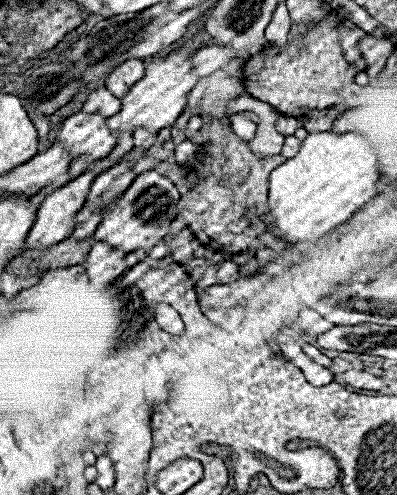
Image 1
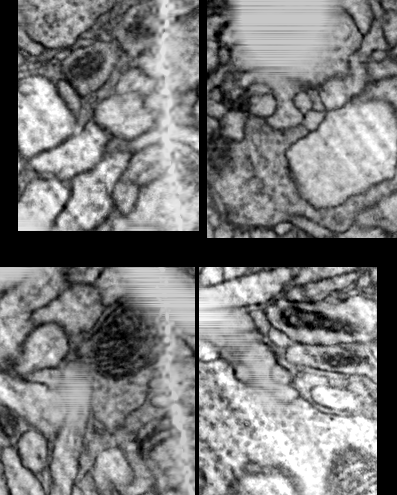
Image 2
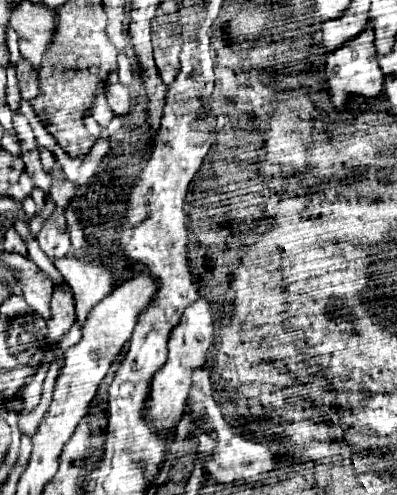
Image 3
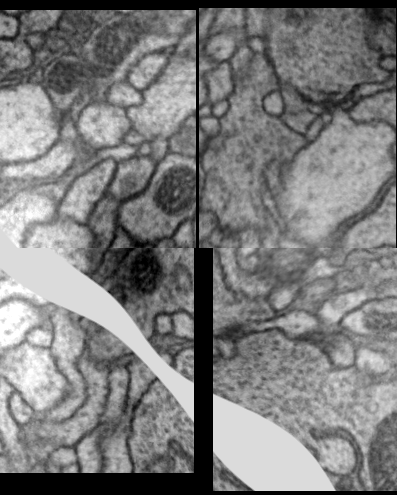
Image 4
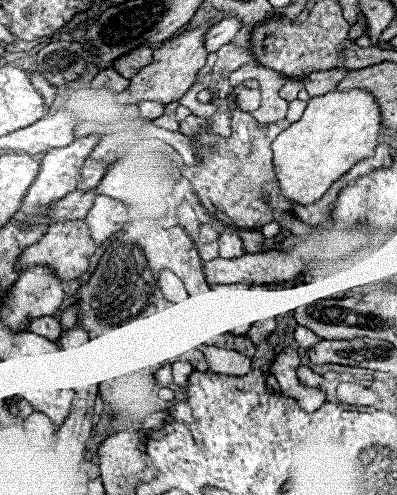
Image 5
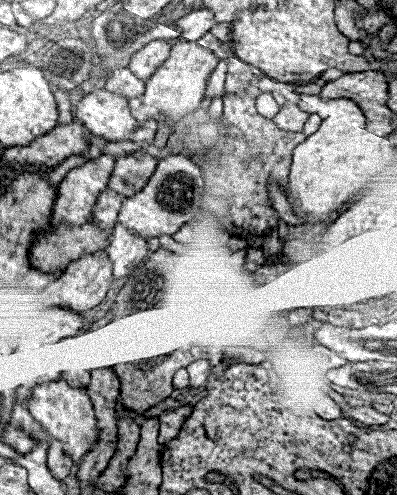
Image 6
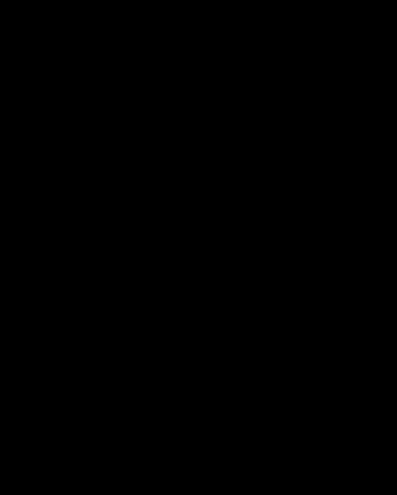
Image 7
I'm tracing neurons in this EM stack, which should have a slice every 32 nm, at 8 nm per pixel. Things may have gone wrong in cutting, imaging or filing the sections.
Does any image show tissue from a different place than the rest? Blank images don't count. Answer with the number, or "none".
3

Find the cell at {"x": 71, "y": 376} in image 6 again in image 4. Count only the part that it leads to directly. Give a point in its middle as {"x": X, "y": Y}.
{"x": 41, "y": 337}

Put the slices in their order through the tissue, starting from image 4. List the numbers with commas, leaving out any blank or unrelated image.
4, 6, 1, 5, 2

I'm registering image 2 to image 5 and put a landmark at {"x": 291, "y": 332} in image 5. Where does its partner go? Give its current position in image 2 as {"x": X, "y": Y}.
{"x": 267, "y": 332}

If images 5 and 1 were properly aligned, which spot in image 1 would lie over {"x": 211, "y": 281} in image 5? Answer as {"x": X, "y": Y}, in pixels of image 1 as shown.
{"x": 206, "y": 309}

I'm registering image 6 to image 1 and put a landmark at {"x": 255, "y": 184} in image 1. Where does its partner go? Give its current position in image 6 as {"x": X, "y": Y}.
{"x": 278, "y": 163}

